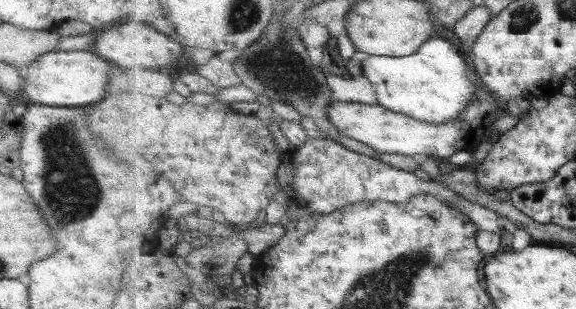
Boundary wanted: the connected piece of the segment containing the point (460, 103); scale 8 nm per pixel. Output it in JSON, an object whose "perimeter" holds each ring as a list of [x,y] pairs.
{"perimeter":[[[441,37],[430,38],[413,56],[370,56],[362,64],[363,72],[377,89],[379,105],[393,112],[403,113],[411,118],[431,124],[445,124],[462,118],[464,110],[478,96],[479,82],[475,80],[470,62],[465,62],[461,50]]]}

